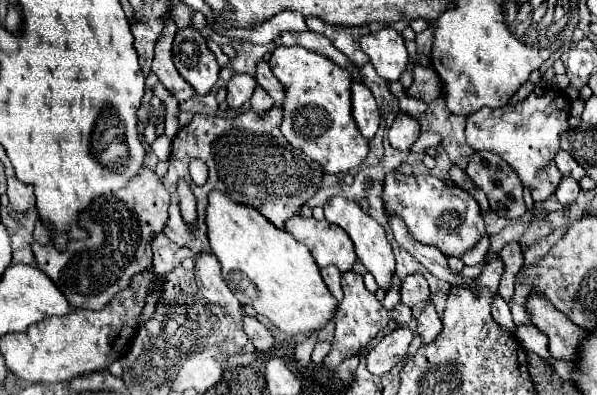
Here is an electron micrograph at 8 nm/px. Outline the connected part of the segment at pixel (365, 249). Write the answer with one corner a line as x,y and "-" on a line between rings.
333,197
333,199
329,199
323,209
325,209
325,219
327,219
329,223
339,225
339,227
351,237
359,261
361,261
361,263
367,267
367,271
375,277
377,285
379,285
383,291
389,291
391,285
393,285
393,275
395,275
395,257
393,257
391,245
389,245
389,241
387,241
385,229
383,229
373,217
369,217
355,201
349,201
349,199
343,199
343,197

